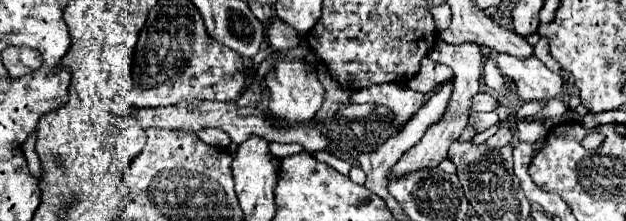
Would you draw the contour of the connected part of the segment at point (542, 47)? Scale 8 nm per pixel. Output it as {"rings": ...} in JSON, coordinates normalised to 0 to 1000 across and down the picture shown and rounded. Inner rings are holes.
{"rings":[[[863,172],[859,181],[859,199],[853,208],[853,244],[856,244],[856,262],[863,262],[879,317],[888,317],[888,326],[895,326],[898,308],[895,308],[895,290],[882,262],[882,244],[875,235],[875,190],[869,181],[869,172]]]}

